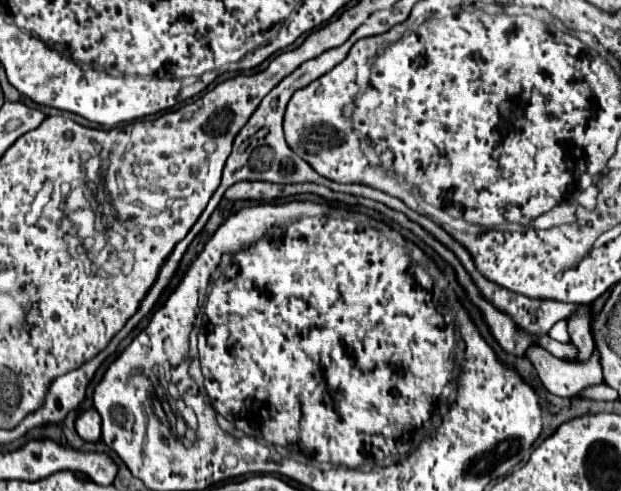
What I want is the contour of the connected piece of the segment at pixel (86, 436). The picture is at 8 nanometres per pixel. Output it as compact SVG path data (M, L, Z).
M95 409L81 413L75 421L75 429L83 441L97 443L101 439L101 417Z

